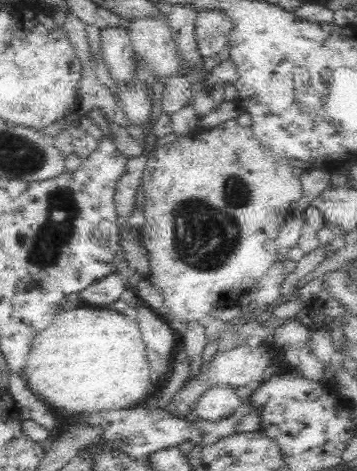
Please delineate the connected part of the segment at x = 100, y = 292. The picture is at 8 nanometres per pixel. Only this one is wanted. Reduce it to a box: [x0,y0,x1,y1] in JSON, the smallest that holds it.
[78,272,123,308]

